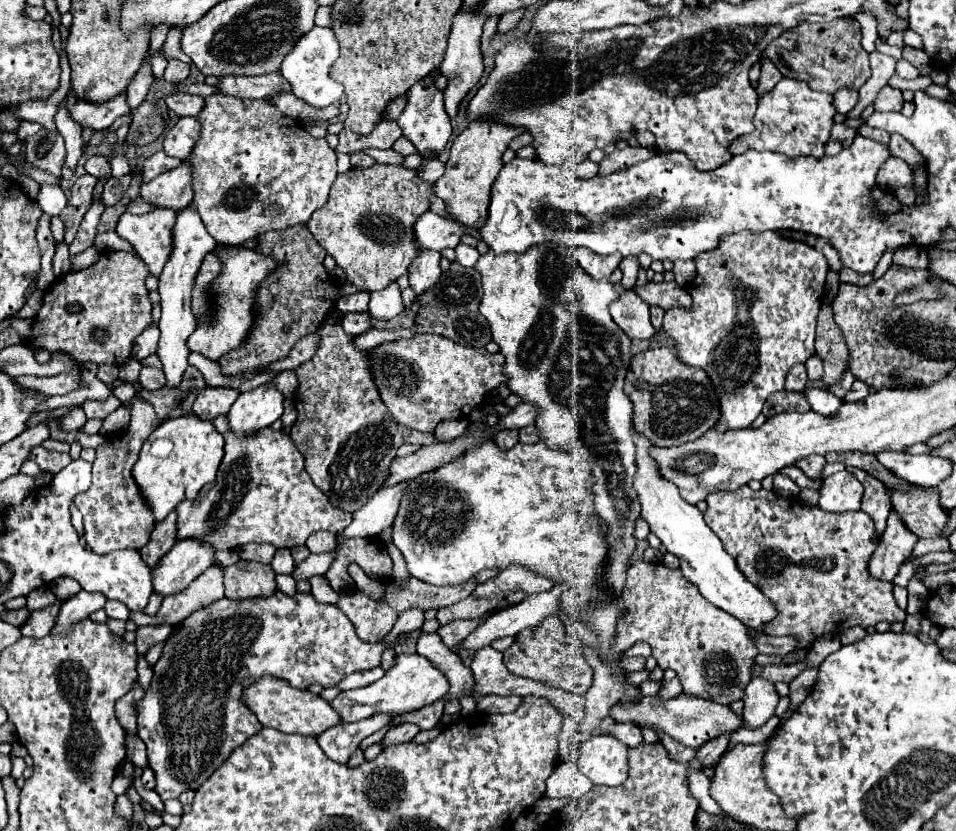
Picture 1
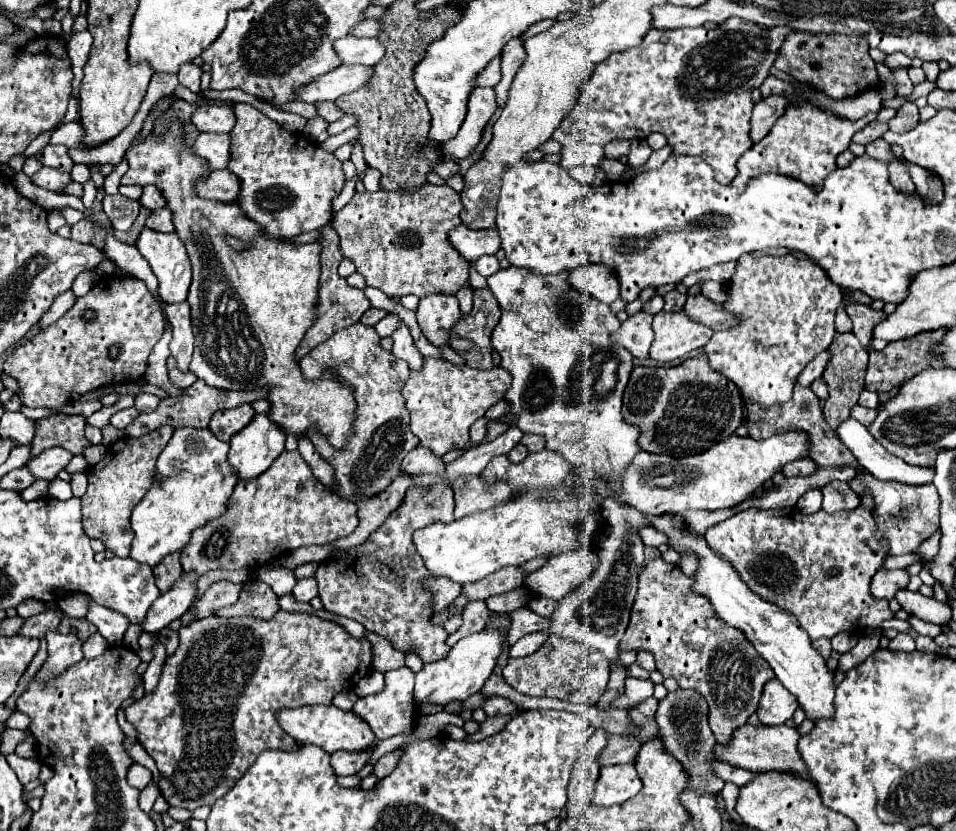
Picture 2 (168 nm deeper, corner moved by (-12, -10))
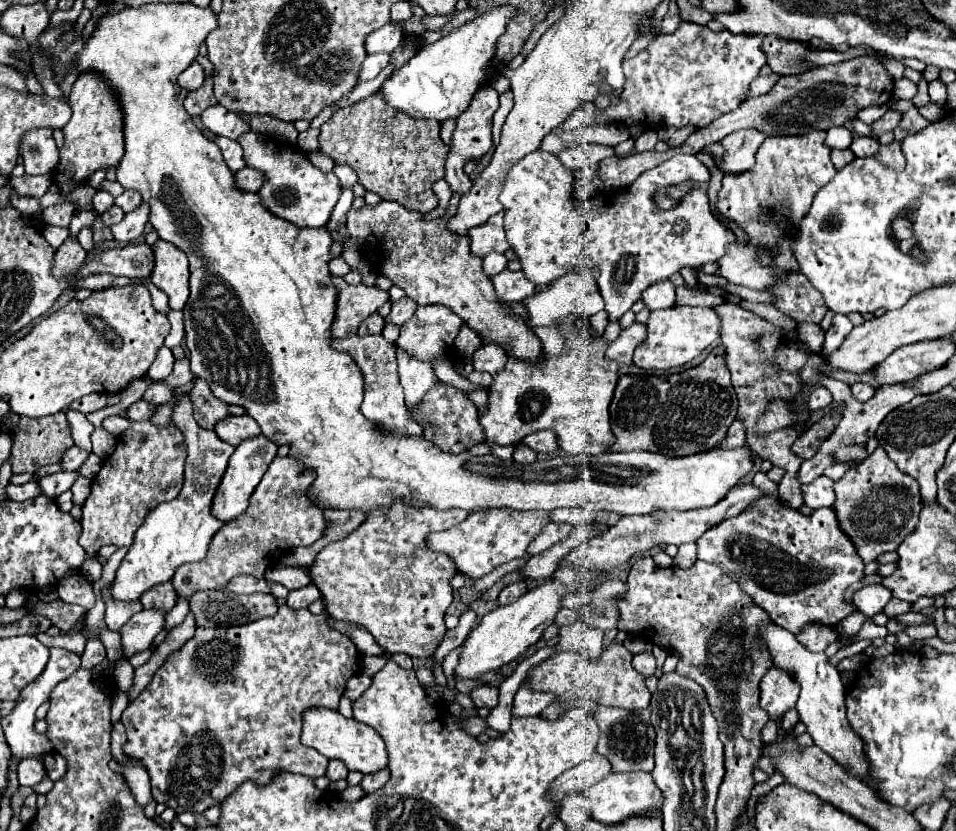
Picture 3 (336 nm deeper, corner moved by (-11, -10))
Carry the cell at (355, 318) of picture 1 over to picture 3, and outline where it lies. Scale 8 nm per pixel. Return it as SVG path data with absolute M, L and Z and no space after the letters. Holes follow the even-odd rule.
M404 297L404 299L400 299L398 303L394 303L392 305L392 311L390 311L390 315L386 317L386 323L392 323L392 325L404 325L412 315L414 315L414 311L416 311L416 303L412 303L412 299L408 299L408 297Z

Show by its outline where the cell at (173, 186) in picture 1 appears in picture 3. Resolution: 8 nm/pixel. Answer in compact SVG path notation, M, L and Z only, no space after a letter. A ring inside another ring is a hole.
M240 169L238 173L234 173L234 181L236 181L236 187L240 191L248 191L248 193L256 193L264 181L264 177L260 175L260 171L256 169Z

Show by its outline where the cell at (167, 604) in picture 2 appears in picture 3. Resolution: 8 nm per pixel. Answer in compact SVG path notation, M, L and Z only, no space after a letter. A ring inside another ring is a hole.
M140 611L136 613L122 629L122 647L124 655L130 657L138 651L144 651L152 645L154 637L164 629L164 611Z

